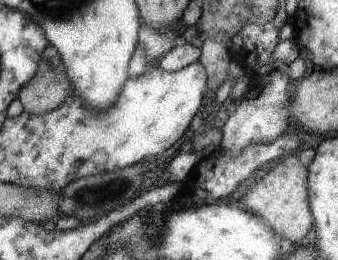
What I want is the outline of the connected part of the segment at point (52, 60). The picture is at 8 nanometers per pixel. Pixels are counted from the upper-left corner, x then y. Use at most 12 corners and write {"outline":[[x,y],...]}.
{"outline":[[49,44],[18,99],[39,115],[75,92],[60,51]]}

